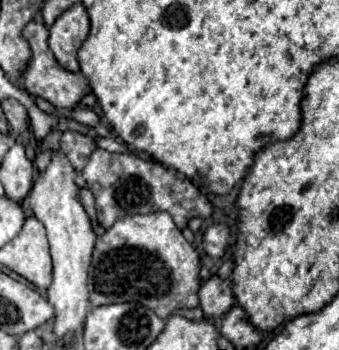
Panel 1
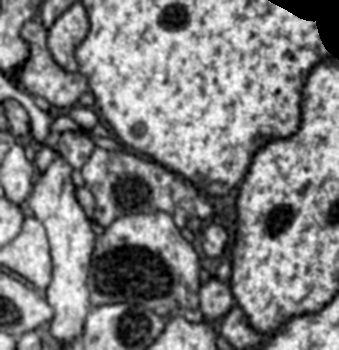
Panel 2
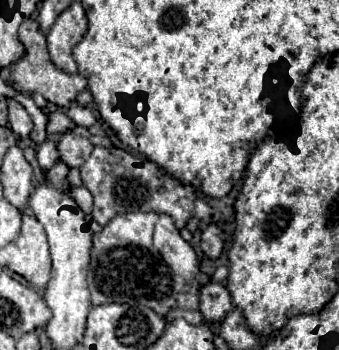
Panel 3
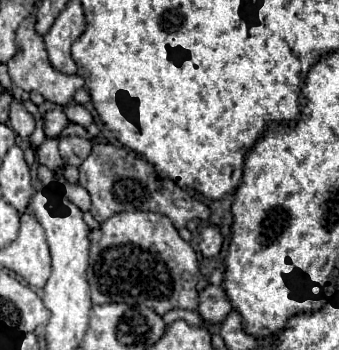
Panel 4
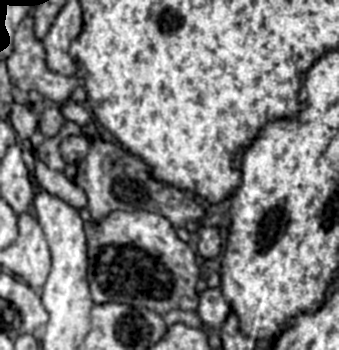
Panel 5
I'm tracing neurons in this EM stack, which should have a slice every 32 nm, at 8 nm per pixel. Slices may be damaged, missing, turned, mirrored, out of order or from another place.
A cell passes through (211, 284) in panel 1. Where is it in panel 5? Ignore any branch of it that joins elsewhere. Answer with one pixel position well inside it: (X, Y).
(213, 311)

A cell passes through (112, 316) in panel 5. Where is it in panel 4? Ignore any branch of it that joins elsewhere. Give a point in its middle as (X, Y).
(118, 333)

